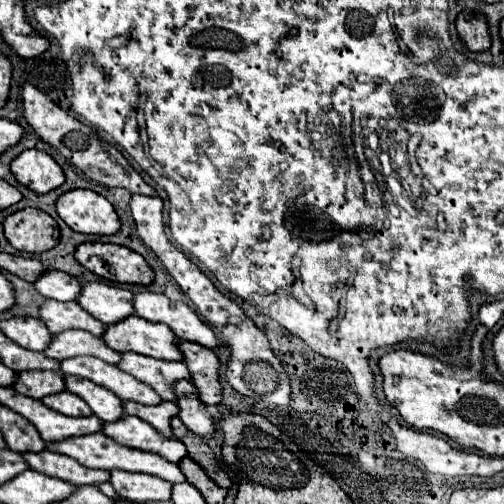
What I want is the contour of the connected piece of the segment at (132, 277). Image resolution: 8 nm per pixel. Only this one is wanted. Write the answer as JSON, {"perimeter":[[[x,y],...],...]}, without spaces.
{"perimeter":[[[85,242],[77,246],[75,260],[93,274],[113,282],[129,284],[153,282],[153,270],[149,268],[149,264],[143,260],[141,254],[129,250],[127,246]]]}

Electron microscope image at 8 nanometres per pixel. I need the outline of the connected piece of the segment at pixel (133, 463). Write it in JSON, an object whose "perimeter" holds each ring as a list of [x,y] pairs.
{"perimeter":[[[103,432],[85,434],[85,436],[73,436],[73,438],[67,438],[67,440],[61,440],[61,442],[45,442],[45,448],[47,448],[47,450],[53,450],[53,452],[59,452],[59,454],[67,454],[67,456],[75,458],[79,464],[87,466],[87,468],[103,468],[103,470],[119,468],[119,470],[125,470],[125,472],[145,472],[145,474],[153,474],[153,476],[159,476],[159,478],[171,482],[171,484],[175,484],[175,482],[185,482],[185,476],[183,476],[183,472],[179,470],[177,464],[167,462],[167,460],[163,460],[161,456],[155,456],[155,454],[151,454],[151,452],[131,450],[131,448],[127,448],[127,446],[121,446],[121,444],[117,444],[113,438],[105,436]]]}

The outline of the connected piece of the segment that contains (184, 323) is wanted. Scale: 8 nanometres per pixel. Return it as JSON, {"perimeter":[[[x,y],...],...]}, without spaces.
{"perimeter":[[[145,290],[145,292],[135,292],[133,306],[137,316],[173,328],[177,340],[189,340],[209,348],[221,344],[215,332],[205,322],[201,322],[201,318],[185,302],[171,304],[165,294]]]}

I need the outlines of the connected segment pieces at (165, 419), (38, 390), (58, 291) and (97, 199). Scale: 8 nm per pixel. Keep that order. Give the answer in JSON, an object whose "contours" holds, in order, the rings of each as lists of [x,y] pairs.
{"contours":[[[[123,402],[123,412],[149,422],[159,434],[171,436],[171,418],[179,412],[175,402],[161,402],[157,406],[143,406],[137,402]]],[[[47,370],[19,372],[17,380],[13,382],[13,390],[23,396],[41,400],[43,396],[57,394],[57,392],[65,390],[63,372],[61,370],[57,370],[57,372],[47,372]]],[[[45,270],[33,282],[33,286],[45,298],[53,298],[59,302],[75,300],[79,296],[79,290],[81,290],[81,284],[75,276],[71,276],[67,272],[59,272],[59,270]]],[[[69,190],[55,202],[61,220],[83,234],[115,234],[119,218],[113,206],[93,190]]]]}

